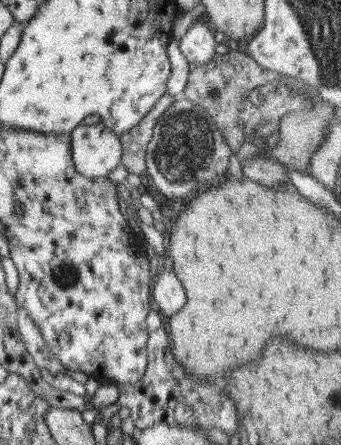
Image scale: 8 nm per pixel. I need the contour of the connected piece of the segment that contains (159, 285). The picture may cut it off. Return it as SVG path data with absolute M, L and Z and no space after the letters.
M161 267L157 272L157 278L153 284L153 301L160 307L160 313L171 317L181 310L186 304L186 291L172 270Z

